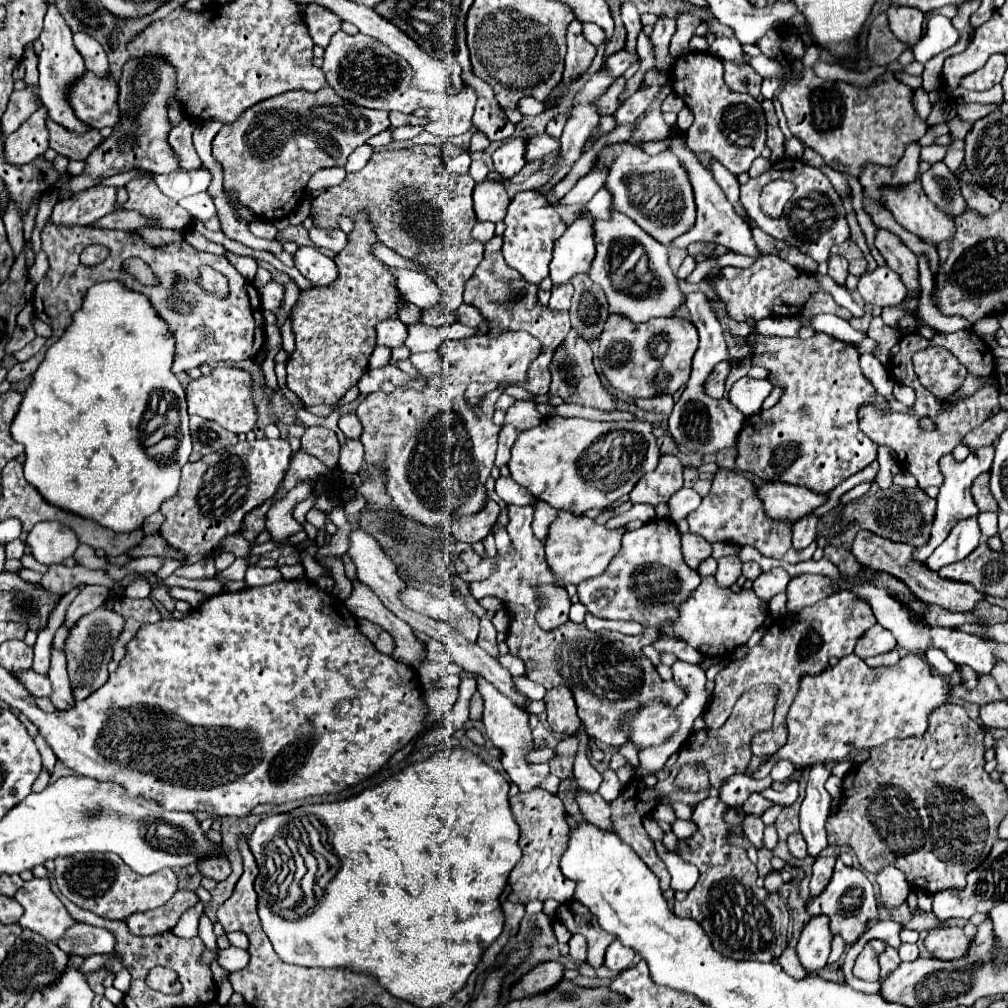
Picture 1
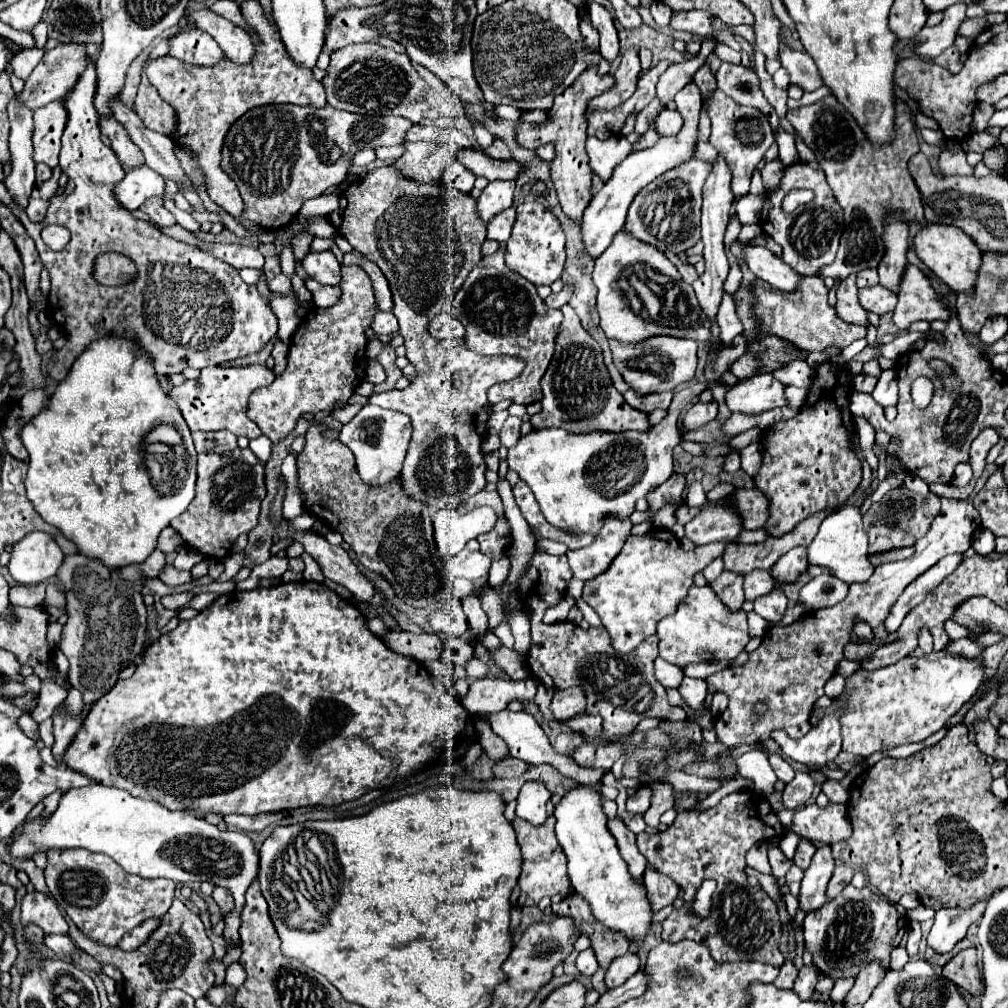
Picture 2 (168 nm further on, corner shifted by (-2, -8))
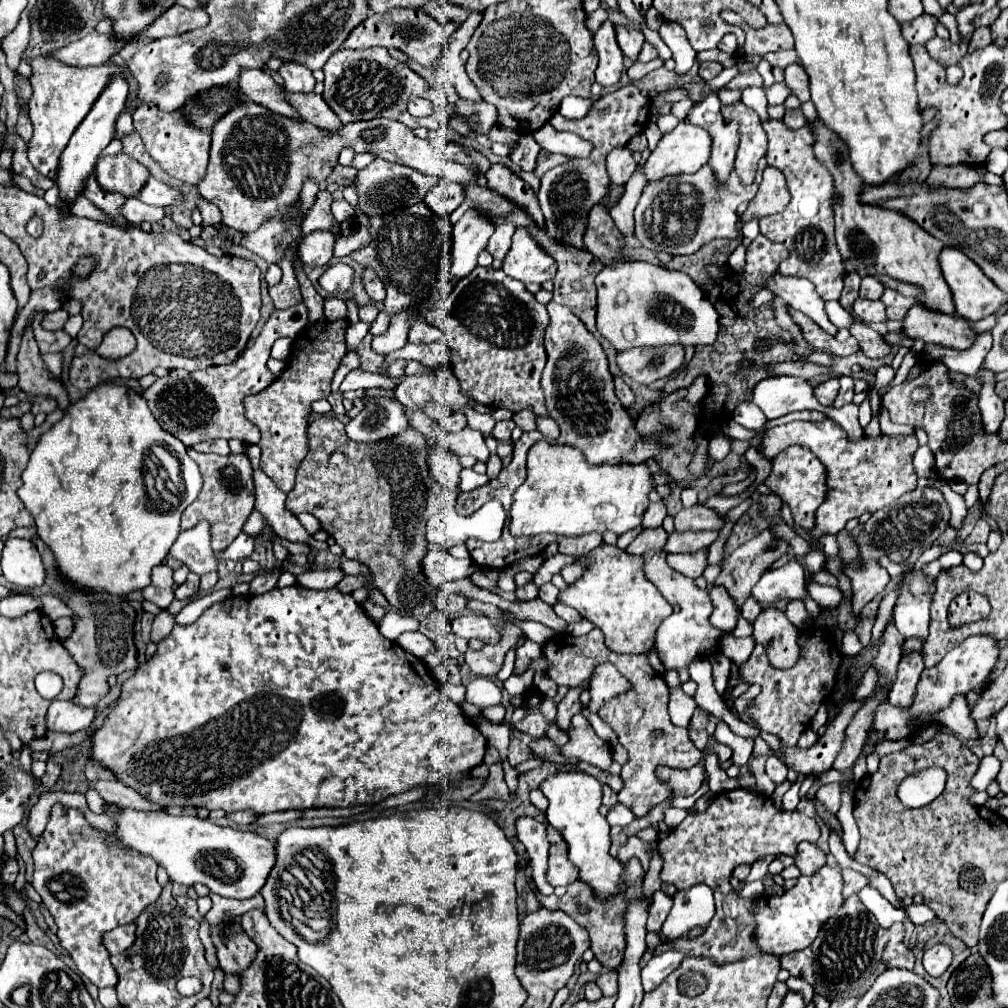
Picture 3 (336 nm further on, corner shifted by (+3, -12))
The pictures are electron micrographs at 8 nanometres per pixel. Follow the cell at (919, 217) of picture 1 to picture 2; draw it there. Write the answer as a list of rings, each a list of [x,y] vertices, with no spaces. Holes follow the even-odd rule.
[[[929,224],[921,226],[915,234],[915,252],[923,260],[923,264],[941,278],[943,284],[949,286],[951,292],[955,294],[973,294],[975,284],[977,284],[977,270],[981,268],[981,252],[977,250],[975,242],[971,242],[969,236],[965,236],[959,228],[955,226],[939,226],[939,224]]]

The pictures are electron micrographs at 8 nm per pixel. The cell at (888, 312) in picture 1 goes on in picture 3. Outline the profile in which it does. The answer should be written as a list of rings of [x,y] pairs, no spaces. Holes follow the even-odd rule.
[[[920,302],[908,310],[902,320],[902,328],[908,338],[922,338],[926,344],[934,342],[956,350],[966,350],[976,336],[960,316],[928,310]]]

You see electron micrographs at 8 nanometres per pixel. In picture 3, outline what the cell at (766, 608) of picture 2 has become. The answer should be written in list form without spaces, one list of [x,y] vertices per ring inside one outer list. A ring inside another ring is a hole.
[[[768,606],[754,620],[754,638],[764,644],[768,660],[776,668],[792,668],[798,658],[798,630],[782,610]]]

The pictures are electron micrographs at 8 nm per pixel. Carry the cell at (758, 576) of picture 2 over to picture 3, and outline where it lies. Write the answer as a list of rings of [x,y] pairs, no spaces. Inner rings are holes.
[[[748,598],[748,602],[744,602],[742,604],[742,616],[748,620],[748,622],[754,622],[754,618],[756,618],[756,614],[762,610],[762,604],[760,602],[756,602],[756,598]]]

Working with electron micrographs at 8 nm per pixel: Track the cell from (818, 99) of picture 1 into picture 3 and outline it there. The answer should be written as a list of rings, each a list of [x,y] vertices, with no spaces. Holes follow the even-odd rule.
[[[816,118],[814,122],[806,122],[806,126],[814,134],[814,144],[812,144],[814,156],[828,168],[828,172],[834,178],[835,241],[842,254],[842,262],[850,262],[852,266],[856,266],[856,272],[862,278],[882,274],[902,282],[918,284],[924,288],[924,294],[920,296],[920,302],[924,306],[946,314],[956,314],[950,288],[944,282],[936,260],[944,244],[938,238],[926,234],[924,228],[920,228],[912,218],[900,214],[898,210],[888,210],[878,204],[864,204],[860,200],[860,190],[864,188],[864,180],[852,168],[848,144],[836,132],[832,132],[820,118]]]

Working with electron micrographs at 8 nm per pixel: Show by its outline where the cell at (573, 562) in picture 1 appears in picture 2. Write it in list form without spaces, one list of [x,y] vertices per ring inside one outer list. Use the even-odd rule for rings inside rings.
[[[607,518],[605,526],[597,534],[595,542],[581,550],[569,550],[569,566],[575,578],[579,580],[591,580],[607,570],[609,562],[619,554],[621,546],[625,544],[629,532],[631,532],[631,520],[619,520],[619,518]]]

